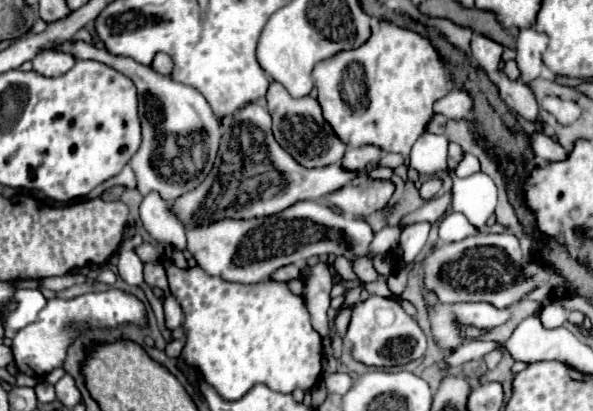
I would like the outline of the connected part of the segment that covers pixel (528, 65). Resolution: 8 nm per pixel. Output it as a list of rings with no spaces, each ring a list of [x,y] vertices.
[[[520,28],[516,58],[520,68],[520,80],[532,82],[542,72],[542,54],[548,46],[548,36],[536,32],[534,28]]]

